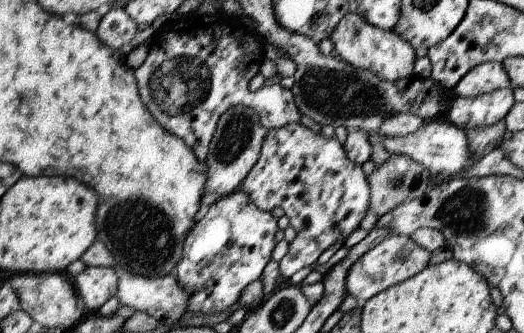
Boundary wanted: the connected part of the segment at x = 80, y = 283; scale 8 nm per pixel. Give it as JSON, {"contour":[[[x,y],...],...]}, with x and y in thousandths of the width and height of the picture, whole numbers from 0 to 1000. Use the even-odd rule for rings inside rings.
{"contour":[[[164,799],[160,817],[135,835],[153,913],[170,940],[183,940],[210,895],[221,889],[225,823],[214,802]]]}

